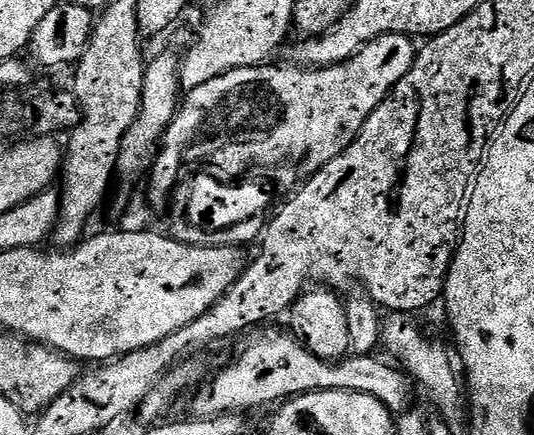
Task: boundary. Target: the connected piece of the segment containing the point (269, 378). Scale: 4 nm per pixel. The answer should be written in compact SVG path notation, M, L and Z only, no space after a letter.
M277 326L254 331L248 337L250 340L246 342L245 349L213 381L210 379L196 389L197 397L193 400L193 408L197 411L194 413L198 417L245 414L248 413L248 408L261 408L264 404L273 403L276 405L278 402L301 396L305 392L323 390L347 390L371 394L379 398L379 402L383 402L394 414L404 413L410 407L411 380L400 367L388 368L377 354L367 356L350 354L336 362L324 360L311 354L296 336L288 331L280 332L273 327Z

